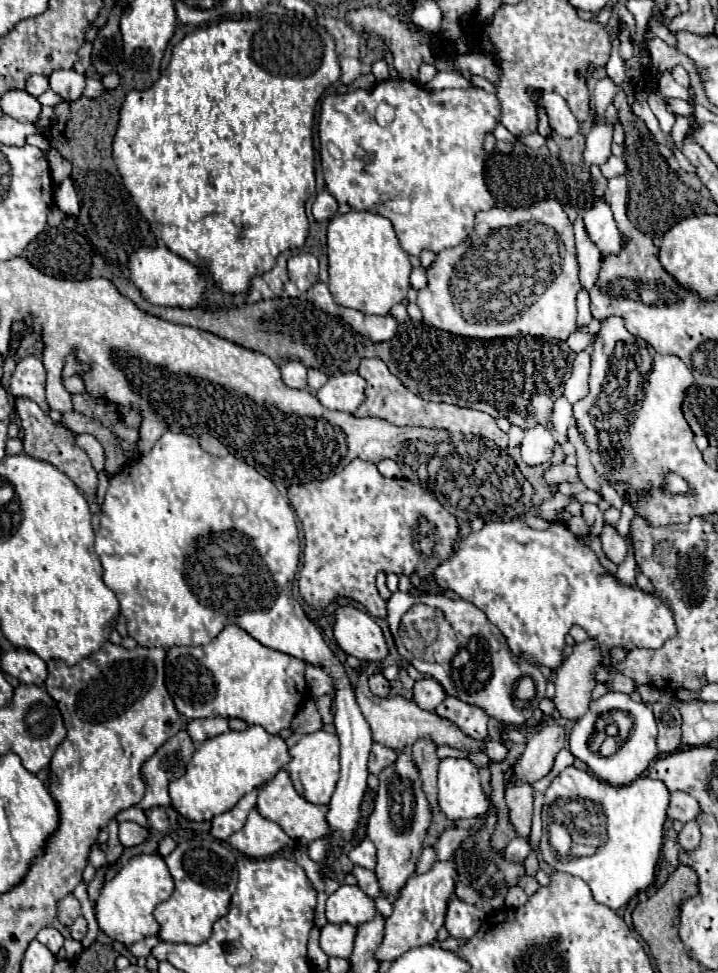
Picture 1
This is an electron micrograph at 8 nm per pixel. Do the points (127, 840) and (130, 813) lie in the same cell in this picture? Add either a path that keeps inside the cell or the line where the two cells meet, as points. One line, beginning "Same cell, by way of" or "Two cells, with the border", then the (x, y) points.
Two cells, with the border (119, 824), (121, 824), (121, 822), (124, 821), (133, 821), (137, 822), (137, 824), (140, 824), (143, 828), (149, 830)

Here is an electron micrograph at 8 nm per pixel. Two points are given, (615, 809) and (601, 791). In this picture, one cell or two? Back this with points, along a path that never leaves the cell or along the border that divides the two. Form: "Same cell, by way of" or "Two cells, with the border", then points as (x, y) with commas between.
Same cell, by way of (609, 797)

